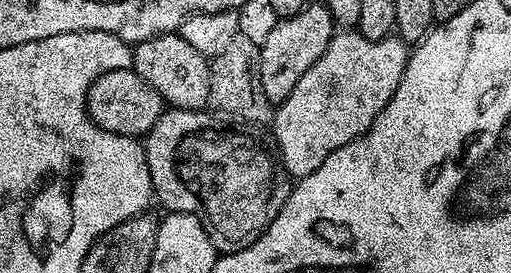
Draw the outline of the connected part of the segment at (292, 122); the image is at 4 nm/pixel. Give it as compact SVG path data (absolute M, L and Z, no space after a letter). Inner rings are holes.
M356 29L339 30L324 49L324 57L296 81L296 89L282 103L277 104L272 120L272 138L277 146L278 155L286 167L287 175L300 180L308 173L320 169L324 161L336 149L348 145L348 141L356 141L370 126L372 121L388 105L392 93L400 85L400 77L404 77L406 62L410 60L411 48L404 40L391 37L389 39L369 39Z

